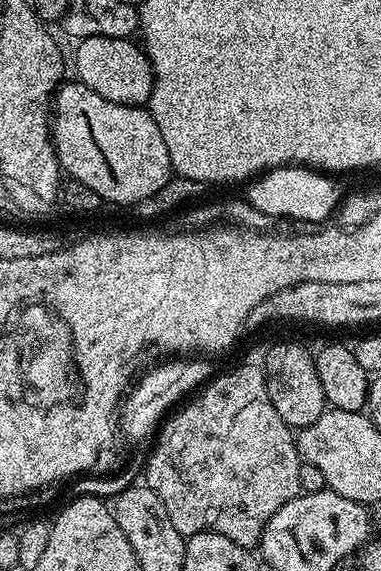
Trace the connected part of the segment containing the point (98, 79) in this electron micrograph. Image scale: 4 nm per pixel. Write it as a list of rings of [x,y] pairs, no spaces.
[[[94,38],[77,40],[77,53],[71,56],[71,64],[77,67],[76,79],[85,84],[99,98],[116,104],[132,104],[134,106],[148,105],[153,93],[153,67],[145,57],[144,47],[133,45],[132,39],[106,40]]]

